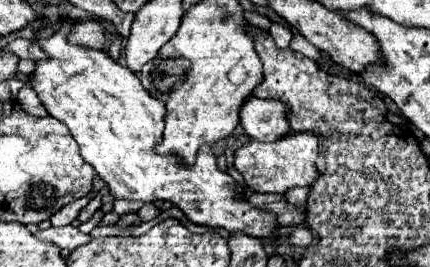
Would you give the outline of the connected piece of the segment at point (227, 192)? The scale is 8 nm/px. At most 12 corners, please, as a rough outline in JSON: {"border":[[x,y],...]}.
{"border":[[37,40],[31,86],[115,198],[259,240],[255,208],[205,144],[157,154],[165,104],[105,52]]}

